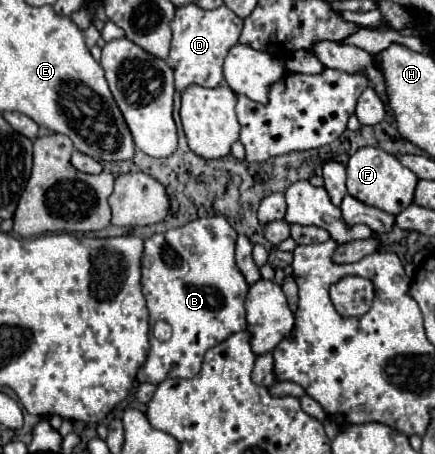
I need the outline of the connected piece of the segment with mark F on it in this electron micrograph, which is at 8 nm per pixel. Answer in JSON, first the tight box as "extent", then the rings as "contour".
{"extent":[347,147,419,215],"contour":[[[377,147],[359,149],[347,163],[347,191],[349,191],[349,195],[359,199],[365,205],[377,207],[391,215],[401,213],[401,209],[409,207],[413,203],[417,181],[419,181],[417,175],[411,169],[403,167],[395,155],[389,155]]]}

